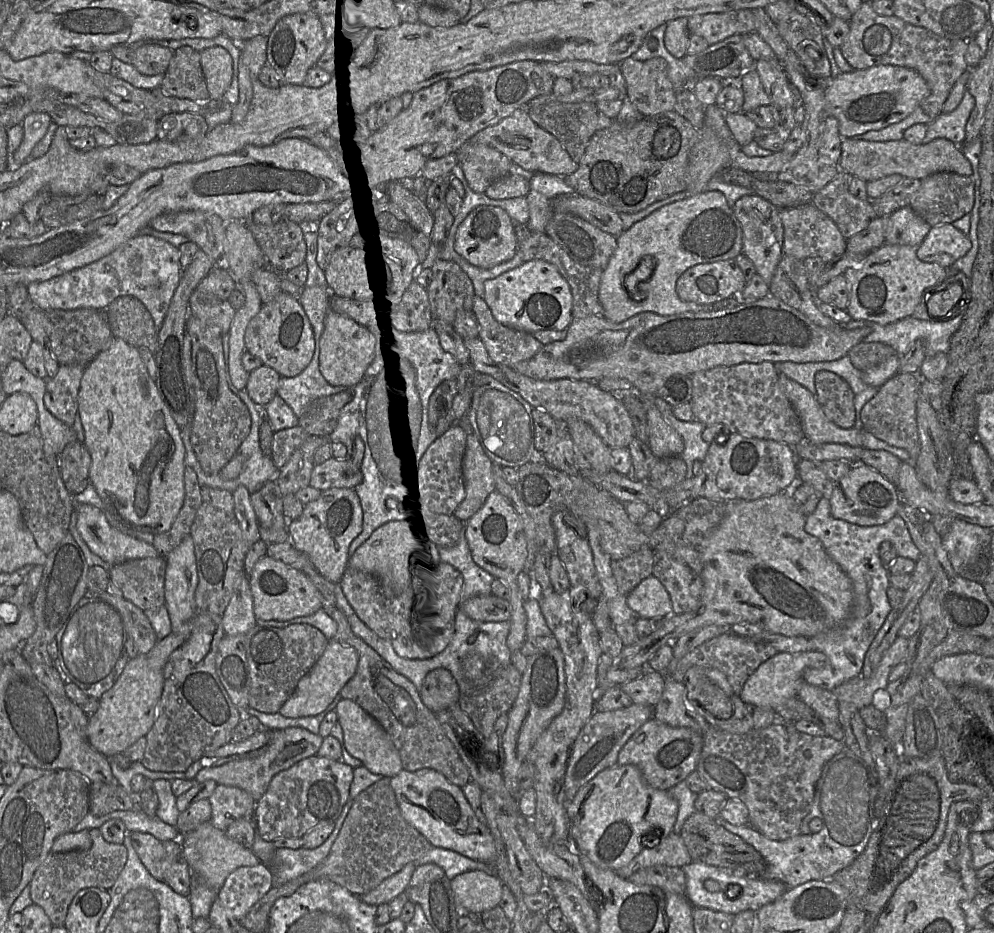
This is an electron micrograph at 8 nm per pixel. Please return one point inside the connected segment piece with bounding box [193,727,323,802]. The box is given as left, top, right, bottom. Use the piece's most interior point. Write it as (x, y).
(288, 746)

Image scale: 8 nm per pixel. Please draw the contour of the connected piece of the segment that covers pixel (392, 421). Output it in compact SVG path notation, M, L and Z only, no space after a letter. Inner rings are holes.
M401 326L391 330L374 331L375 353L373 362L369 365L362 380L352 388L330 385L319 371L319 344L310 363L294 377L280 377L277 394L300 417L307 405L320 397L330 396L341 391L351 391L352 398L341 409L335 429L328 435L330 442L341 442L353 451L353 441L356 436L362 438L365 446L360 466L363 474L362 482L354 488L362 509L361 533L351 542L348 555L354 552L379 527L389 523L414 523L414 518L408 507L408 496L417 489L417 470L428 445L435 438L428 424L428 403L436 387L446 379L456 379L462 364L445 351L439 341L439 336L433 326L423 331L412 331Z

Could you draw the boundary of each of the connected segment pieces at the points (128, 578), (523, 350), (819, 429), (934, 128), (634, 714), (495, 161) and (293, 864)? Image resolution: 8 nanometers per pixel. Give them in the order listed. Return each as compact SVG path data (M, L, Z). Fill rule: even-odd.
M164 556L128 560L112 565L109 575L123 594L142 611L156 610L165 605L164 586L166 559Z
M474 295L472 312L479 325L479 338L490 359L496 363L514 366L529 360L544 346L532 333L498 322L483 296Z
M779 374L779 385L800 418L805 437L813 443L841 443L862 447L863 429L842 428L830 421L824 414L815 395L808 389Z
M966 90L958 107L949 112L942 112L927 127L923 143L937 138L946 138L957 145L962 145L966 136L966 124L975 106L975 99Z
M632 703L628 707L617 710L594 711L578 733L570 751L562 783L566 803L599 772L617 764L620 750L633 733L652 718L653 708L643 704Z
M465 142L455 153L469 188L474 192L485 192L490 184L510 173L512 161L488 145Z
M348 799L335 822L335 829L327 840L313 849L277 848L275 856L269 866L273 874L273 887L286 884L315 869L329 855L336 840L353 799Z

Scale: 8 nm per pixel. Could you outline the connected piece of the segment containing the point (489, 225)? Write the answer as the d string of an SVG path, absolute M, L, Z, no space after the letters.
M480 205L460 223L455 235L455 250L472 265L492 268L514 257L517 252L516 224L509 214L498 206Z

